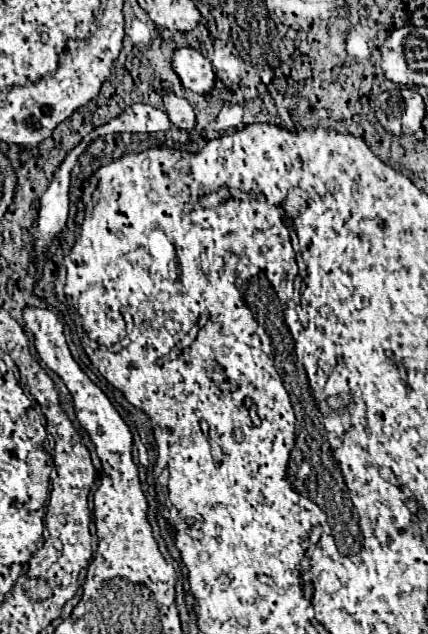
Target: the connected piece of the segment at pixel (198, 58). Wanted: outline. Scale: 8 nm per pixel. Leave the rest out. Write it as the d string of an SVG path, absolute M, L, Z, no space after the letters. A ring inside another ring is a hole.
M180 47L176 49L174 57L174 71L180 77L182 85L198 95L208 95L214 89L216 83L216 73L210 65L210 61L196 49L190 47Z

